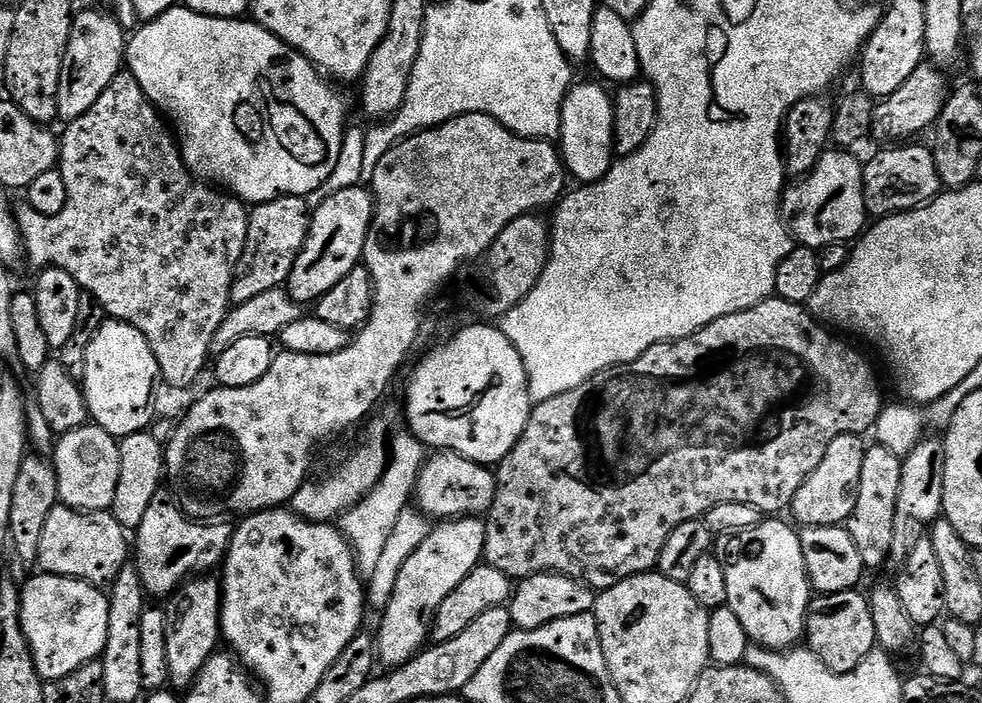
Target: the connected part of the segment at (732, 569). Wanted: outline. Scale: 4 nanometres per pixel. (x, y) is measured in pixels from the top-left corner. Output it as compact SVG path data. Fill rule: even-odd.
M766 518L758 526L746 526L746 530L719 533L714 540L714 555L722 562L722 571L726 574L726 606L738 614L742 630L746 630L751 643L781 650L799 645L805 639L804 620L814 599L814 589L802 558L800 533L788 524L783 524L780 518Z

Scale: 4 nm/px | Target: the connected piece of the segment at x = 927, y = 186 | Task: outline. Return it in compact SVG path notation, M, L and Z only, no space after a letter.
M908 142L903 146L888 146L877 156L872 156L863 165L864 169L864 197L866 198L866 210L869 217L883 218L892 216L895 212L907 212L909 208L919 208L927 204L935 196L940 195L942 185L938 178L938 166L934 164L934 154L931 147L923 148L920 142Z

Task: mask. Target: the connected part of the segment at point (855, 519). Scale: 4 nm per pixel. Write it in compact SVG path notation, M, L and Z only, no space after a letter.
M873 443L871 446L865 447L864 457L862 458L862 478L858 478L858 502L854 502L854 514L850 514L846 525L850 538L854 538L854 547L858 550L858 558L862 558L865 569L880 568L884 563L889 563L892 551L890 545L894 542L894 510L898 510L898 490L902 486L902 466L903 459L898 454L894 454L894 450L886 450L886 446L878 443Z

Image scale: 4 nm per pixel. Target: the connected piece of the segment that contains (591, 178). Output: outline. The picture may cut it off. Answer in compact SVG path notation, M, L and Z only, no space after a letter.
M573 83L562 106L562 126L558 151L567 175L581 185L597 184L611 170L616 156L614 142L614 100L600 84Z

